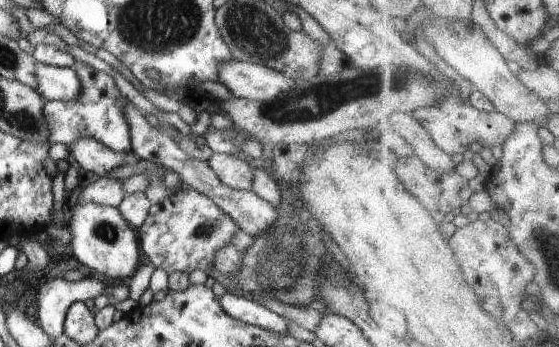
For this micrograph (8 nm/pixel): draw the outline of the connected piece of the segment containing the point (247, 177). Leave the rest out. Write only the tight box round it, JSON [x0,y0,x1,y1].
[210,152,254,191]

